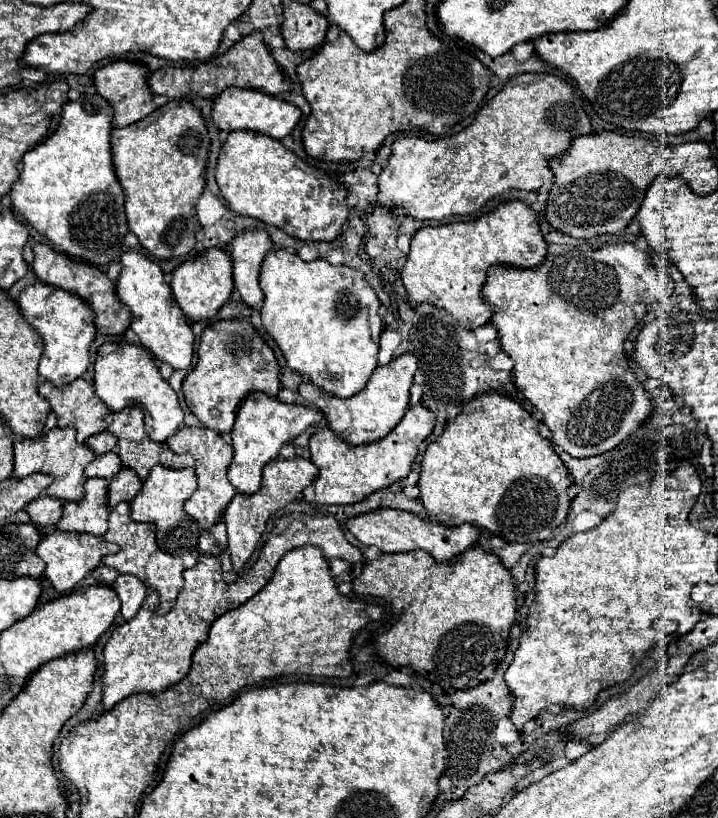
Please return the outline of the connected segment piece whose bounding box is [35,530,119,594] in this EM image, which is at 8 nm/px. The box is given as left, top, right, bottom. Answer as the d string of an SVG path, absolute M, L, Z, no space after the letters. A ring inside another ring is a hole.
M55 530L53 534L45 536L39 542L39 546L37 546L35 552L45 562L45 578L51 582L51 586L59 594L67 594L67 592L71 592L77 586L77 582L81 582L87 574L91 574L101 564L101 558L103 556L119 552L119 546L117 544L111 544L111 542L105 542L99 536L67 534L67 532Z

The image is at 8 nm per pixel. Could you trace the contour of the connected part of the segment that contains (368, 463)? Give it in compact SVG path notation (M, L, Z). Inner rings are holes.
M421 404L407 410L403 420L379 442L363 444L363 446L351 446L343 442L339 436L335 436L329 428L319 430L311 436L309 448L311 448L311 462L319 468L319 478L315 484L305 488L303 498L305 502L313 506L345 506L365 500L369 494L373 494L379 488L391 486L393 482L405 478L419 454L419 446L423 440L431 434L435 424L435 414L423 408Z

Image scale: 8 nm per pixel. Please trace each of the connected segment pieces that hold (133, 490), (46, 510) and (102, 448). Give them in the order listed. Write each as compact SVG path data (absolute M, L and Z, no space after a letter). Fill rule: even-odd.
M121 468L109 482L109 506L115 508L119 502L131 502L141 490L141 480L129 468Z
M41 496L27 506L27 514L37 528L51 528L59 520L61 508L63 508L63 504L57 498Z
M103 430L103 432L99 432L99 434L91 436L91 438L87 438L85 444L87 444L87 446L89 446L97 456L101 456L101 454L113 452L115 446L117 446L117 440L115 440L115 436L113 436L111 432Z

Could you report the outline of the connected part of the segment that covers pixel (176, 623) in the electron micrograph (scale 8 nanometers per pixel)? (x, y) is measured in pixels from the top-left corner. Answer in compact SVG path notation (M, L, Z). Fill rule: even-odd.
M289 514L275 520L275 528L269 540L265 542L265 546L261 548L255 566L249 568L247 574L243 574L233 584L223 582L221 564L215 556L201 556L193 568L185 570L183 574L185 584L173 608L165 616L155 614L159 596L155 592L149 592L139 610L139 616L135 616L135 620L121 624L111 634L103 650L103 676L101 676L103 712L109 712L117 702L125 700L131 694L137 694L137 692L157 694L181 682L189 672L193 650L197 648L199 642L207 640L207 632L211 624L225 612L245 604L251 596L255 596L269 582L279 560L289 550L301 548L301 546L317 546L327 556L327 560L341 558L341 560L347 560L349 564L355 564L355 562L363 562L365 558L357 546L347 542L341 524L331 514L329 516Z

